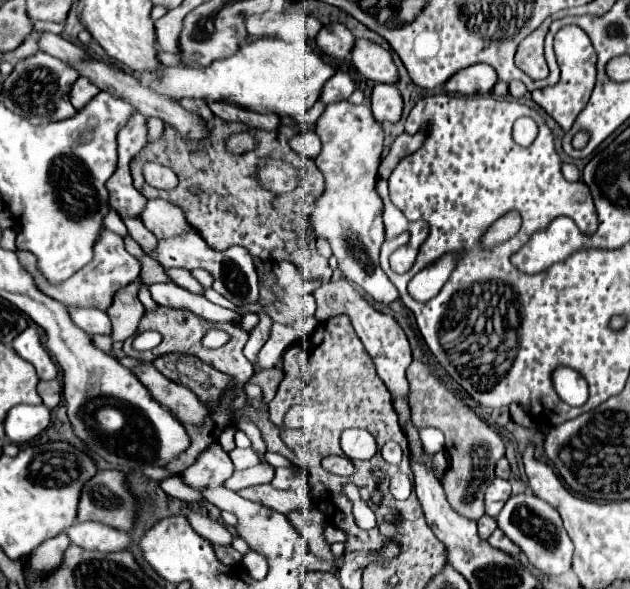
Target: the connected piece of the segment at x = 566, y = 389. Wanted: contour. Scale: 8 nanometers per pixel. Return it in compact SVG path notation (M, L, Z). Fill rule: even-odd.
M558 368L552 378L558 396L570 406L582 406L588 400L588 384L576 370Z

